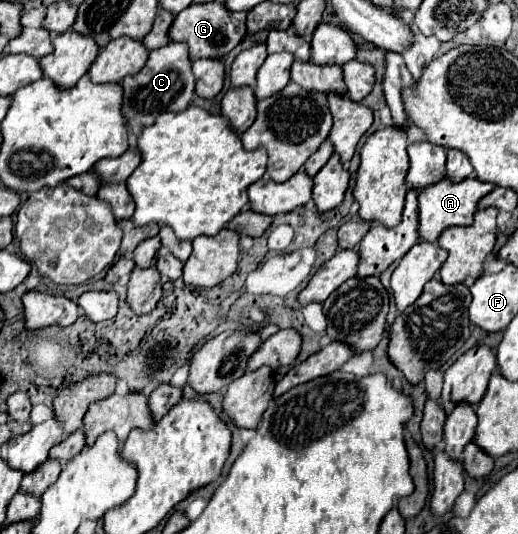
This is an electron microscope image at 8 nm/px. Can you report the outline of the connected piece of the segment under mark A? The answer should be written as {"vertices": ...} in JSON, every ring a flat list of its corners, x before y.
{"vertices":[[444,177,438,181,438,185,430,185,430,189,422,189,418,197,418,231,420,239,424,241,436,241,440,233,450,225,470,225,472,217,476,213,478,201,488,195,496,185,476,181,472,177,466,177,464,181,450,181,450,177]]}

